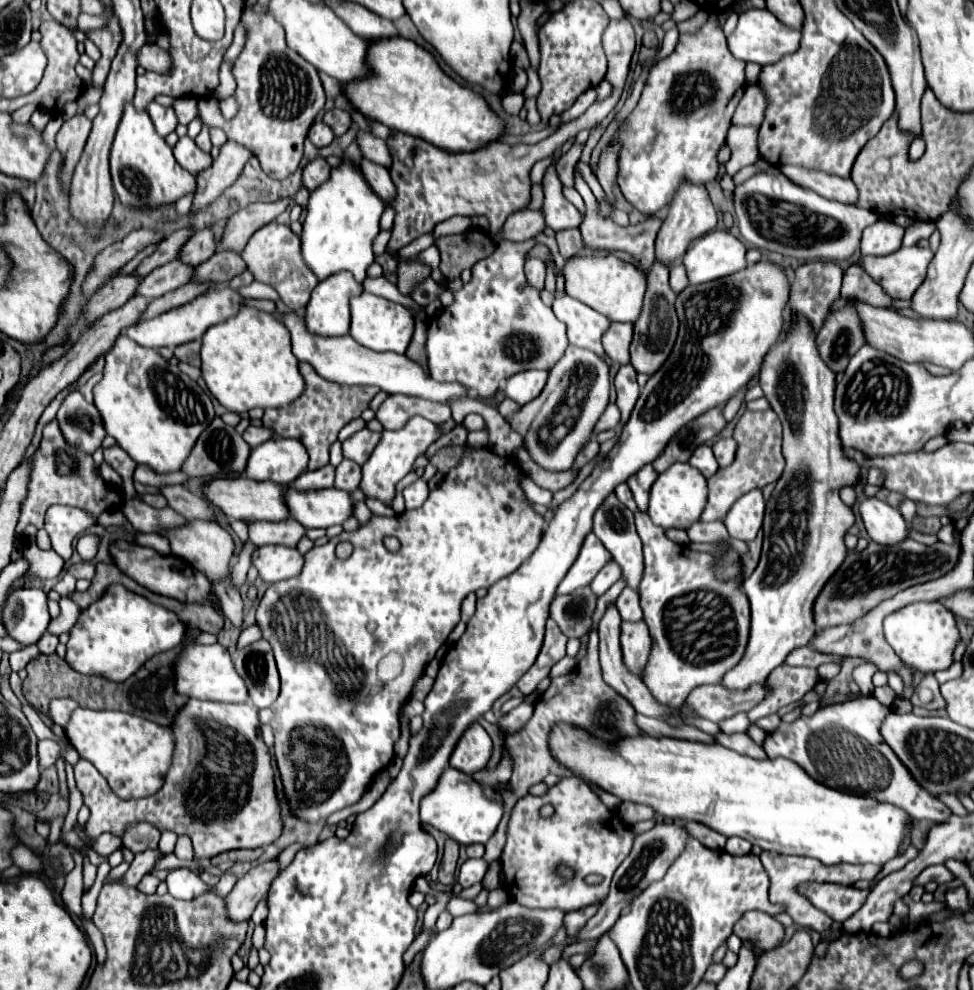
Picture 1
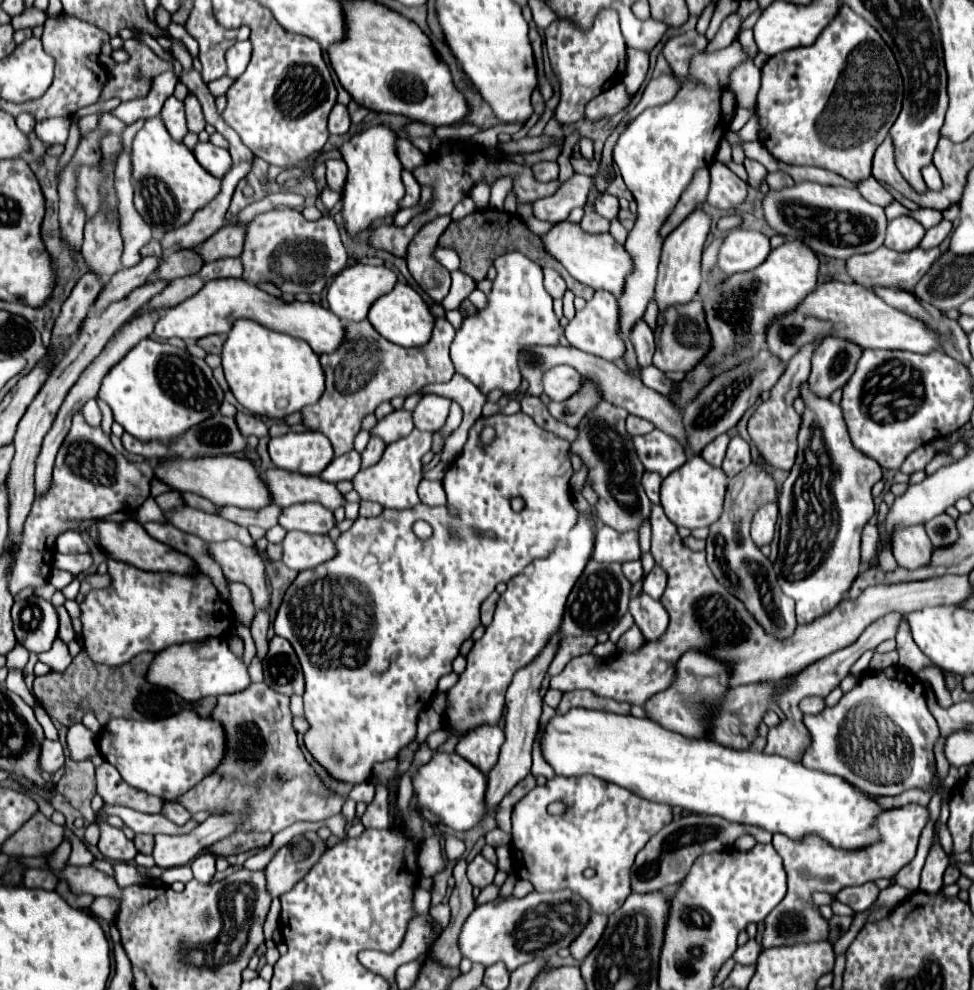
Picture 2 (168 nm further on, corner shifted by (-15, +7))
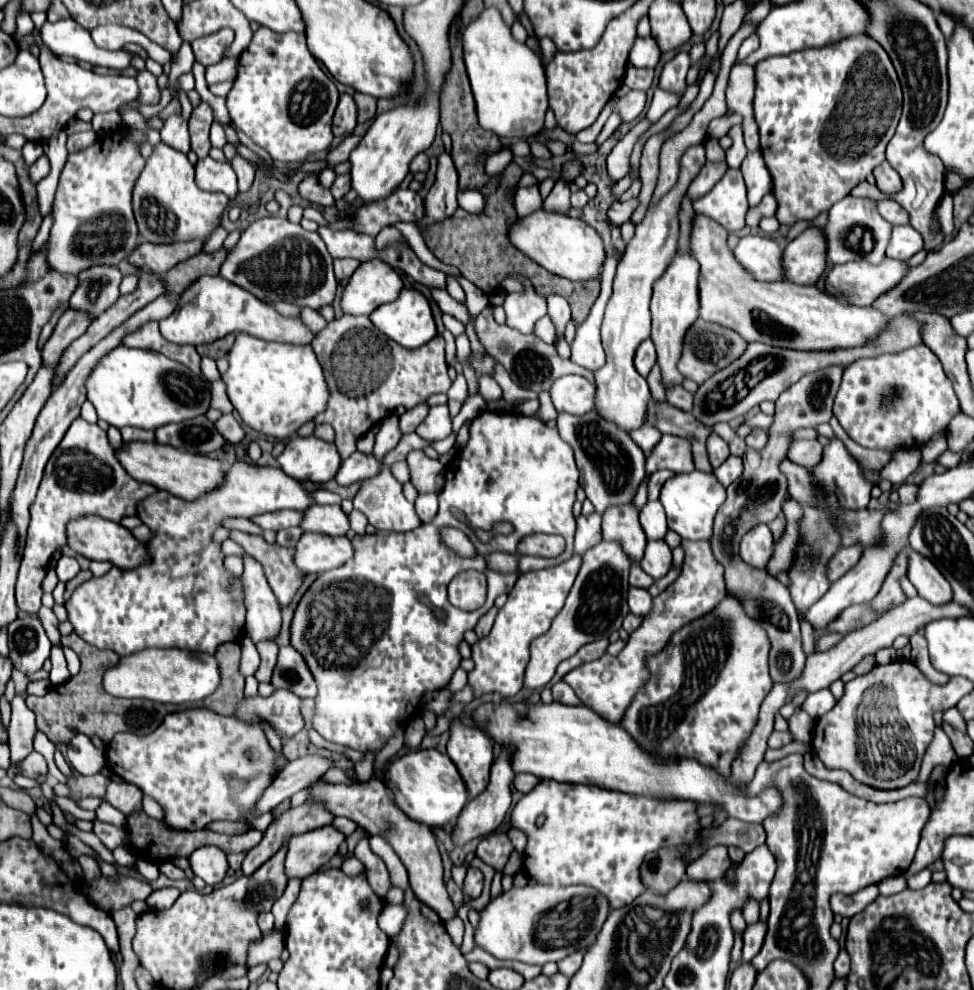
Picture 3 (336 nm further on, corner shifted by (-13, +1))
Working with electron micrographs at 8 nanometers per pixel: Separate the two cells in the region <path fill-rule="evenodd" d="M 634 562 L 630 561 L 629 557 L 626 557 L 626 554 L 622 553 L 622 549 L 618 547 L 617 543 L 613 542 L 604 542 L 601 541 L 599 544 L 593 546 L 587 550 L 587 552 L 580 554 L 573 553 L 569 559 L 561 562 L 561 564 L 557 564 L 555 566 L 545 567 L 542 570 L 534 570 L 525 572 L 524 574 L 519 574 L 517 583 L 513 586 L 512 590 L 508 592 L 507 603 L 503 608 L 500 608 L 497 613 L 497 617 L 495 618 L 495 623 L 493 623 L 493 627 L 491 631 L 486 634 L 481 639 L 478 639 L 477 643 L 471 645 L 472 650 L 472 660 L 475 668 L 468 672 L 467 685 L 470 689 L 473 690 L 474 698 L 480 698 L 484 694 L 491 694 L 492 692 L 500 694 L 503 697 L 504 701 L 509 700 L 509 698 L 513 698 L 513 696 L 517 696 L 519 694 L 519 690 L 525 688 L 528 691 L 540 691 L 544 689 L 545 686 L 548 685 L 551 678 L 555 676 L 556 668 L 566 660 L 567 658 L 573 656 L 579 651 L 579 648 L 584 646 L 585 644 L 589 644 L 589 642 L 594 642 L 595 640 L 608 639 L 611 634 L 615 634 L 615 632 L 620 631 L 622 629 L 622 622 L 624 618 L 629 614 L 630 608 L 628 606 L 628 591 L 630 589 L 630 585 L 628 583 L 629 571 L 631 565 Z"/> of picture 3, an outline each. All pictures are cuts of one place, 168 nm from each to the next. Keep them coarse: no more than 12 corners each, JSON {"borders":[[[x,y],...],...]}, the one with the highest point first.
{"borders":[[[617,543],[583,553],[565,605],[530,646],[522,688],[622,629],[630,561]],[[581,564],[518,575],[471,645],[474,698],[519,694],[531,642],[551,627]]]}

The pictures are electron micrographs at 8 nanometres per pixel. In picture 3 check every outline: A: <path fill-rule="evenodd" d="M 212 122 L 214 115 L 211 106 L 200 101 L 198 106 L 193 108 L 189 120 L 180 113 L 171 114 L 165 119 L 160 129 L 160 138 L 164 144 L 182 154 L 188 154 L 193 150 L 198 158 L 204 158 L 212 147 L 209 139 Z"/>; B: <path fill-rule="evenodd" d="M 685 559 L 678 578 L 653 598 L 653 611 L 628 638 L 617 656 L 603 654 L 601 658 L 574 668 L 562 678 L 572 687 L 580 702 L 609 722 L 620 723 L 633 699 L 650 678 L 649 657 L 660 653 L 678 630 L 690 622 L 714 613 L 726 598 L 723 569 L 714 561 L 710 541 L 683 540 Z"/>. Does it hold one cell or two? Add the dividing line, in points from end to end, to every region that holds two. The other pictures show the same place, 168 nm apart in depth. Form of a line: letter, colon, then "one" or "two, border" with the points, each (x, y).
A: two, border (188, 120), (187, 133), (189, 135), (190, 149)
B: one

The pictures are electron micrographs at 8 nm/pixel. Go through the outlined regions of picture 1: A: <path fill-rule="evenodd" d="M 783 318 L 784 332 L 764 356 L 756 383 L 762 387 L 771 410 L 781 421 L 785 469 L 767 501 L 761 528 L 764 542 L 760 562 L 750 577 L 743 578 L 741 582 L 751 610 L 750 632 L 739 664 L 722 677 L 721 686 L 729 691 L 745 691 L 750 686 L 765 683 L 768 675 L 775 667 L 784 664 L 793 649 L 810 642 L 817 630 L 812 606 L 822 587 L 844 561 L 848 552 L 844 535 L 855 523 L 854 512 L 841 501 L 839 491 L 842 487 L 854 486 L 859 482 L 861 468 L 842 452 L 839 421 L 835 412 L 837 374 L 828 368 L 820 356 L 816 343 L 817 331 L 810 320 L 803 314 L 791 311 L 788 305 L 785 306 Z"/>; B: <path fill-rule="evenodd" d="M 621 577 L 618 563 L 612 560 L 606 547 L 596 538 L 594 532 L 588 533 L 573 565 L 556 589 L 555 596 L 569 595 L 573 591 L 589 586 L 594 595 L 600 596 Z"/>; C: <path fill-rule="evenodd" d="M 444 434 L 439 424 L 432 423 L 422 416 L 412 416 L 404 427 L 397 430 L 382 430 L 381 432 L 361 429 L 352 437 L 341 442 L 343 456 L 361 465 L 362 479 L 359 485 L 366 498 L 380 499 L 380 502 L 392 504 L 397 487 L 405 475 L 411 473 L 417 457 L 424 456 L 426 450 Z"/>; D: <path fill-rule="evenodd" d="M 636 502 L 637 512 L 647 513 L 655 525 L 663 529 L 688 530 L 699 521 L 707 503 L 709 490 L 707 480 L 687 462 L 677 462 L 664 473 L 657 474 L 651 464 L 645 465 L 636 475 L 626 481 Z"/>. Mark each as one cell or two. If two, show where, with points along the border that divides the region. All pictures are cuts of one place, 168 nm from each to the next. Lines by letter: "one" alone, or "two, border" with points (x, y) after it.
A: one
B: two, border (611, 560), (591, 579), (589, 585)
C: two, border (381, 432), (379, 440), (361, 466)
D: two, border (658, 474), (653, 480), (648, 493), (647, 512)

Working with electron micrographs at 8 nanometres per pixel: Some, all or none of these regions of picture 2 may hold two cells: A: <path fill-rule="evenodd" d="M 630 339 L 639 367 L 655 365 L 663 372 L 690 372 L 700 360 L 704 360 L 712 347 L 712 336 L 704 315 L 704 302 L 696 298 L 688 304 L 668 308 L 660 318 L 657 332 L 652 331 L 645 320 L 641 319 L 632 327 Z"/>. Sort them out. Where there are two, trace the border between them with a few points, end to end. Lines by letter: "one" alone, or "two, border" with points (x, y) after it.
A: two, border (656, 332), (655, 350), (651, 358), (652, 364)

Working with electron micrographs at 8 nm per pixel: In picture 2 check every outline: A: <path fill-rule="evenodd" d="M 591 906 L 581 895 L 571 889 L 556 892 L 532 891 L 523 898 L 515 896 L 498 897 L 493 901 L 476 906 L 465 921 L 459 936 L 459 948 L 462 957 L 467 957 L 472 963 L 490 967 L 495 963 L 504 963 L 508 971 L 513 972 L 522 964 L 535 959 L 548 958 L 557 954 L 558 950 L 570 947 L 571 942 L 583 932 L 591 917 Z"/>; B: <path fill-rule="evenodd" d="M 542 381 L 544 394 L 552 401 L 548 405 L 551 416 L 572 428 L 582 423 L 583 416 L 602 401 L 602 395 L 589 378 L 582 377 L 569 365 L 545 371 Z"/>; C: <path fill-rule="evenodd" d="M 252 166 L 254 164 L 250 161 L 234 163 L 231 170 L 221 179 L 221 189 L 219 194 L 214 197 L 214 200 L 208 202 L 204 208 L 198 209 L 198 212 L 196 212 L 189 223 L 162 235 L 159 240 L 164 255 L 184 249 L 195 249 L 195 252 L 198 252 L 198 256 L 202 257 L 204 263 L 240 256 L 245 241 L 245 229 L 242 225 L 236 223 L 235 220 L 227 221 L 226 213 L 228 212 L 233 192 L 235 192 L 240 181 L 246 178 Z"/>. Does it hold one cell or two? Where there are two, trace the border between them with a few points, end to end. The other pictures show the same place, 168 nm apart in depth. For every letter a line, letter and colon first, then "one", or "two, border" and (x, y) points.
A: one
B: two, border (584, 378), (578, 391), (564, 400), (552, 401)
C: two, border (227, 222), (213, 235), (210, 235), (197, 247), (193, 248)

